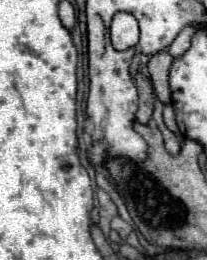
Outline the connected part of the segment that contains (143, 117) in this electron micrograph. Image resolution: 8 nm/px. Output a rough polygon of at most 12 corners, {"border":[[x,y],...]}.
{"border":[[143,74],[135,76],[139,90],[137,120],[147,124],[153,114],[153,86]]}

